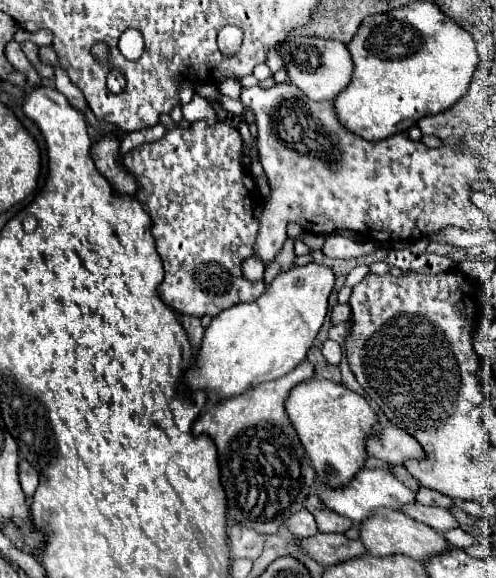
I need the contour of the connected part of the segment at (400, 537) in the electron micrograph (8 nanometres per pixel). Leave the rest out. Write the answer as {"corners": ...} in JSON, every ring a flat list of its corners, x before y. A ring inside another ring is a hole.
{"corners":[[378,508,374,512,374,516,358,522,360,528,360,542,364,544,364,548,372,554,372,556,390,556,390,554,404,554,416,560,424,560,432,554,438,554,442,550,448,548,448,542,442,534,438,534,436,530,432,530,430,526,416,522,408,516,404,516,398,510,390,510,390,508]]}

